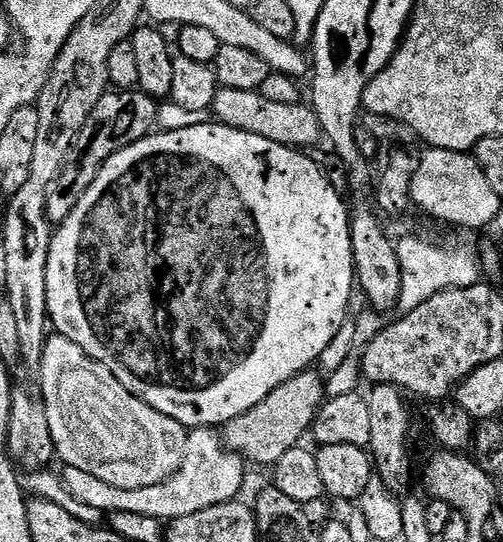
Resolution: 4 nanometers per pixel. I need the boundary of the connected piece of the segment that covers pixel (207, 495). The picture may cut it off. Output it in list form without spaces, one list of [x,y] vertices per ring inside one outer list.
[[[214,428],[193,429],[187,434],[187,455],[183,466],[172,477],[153,487],[122,489],[97,479],[95,473],[81,471],[78,464],[71,463],[61,476],[67,489],[81,503],[98,505],[107,515],[113,513],[132,513],[133,515],[153,515],[153,519],[170,523],[185,515],[205,511],[205,507],[217,507],[217,503],[234,501],[243,489],[244,458],[227,448],[224,438],[219,437]]]

